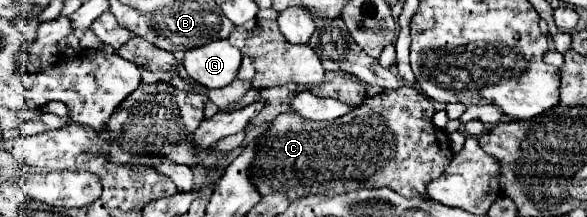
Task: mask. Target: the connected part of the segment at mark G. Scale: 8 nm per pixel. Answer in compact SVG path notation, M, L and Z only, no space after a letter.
M216 40L200 48L188 50L184 56L186 72L192 80L206 88L228 86L240 68L242 52L228 40Z

